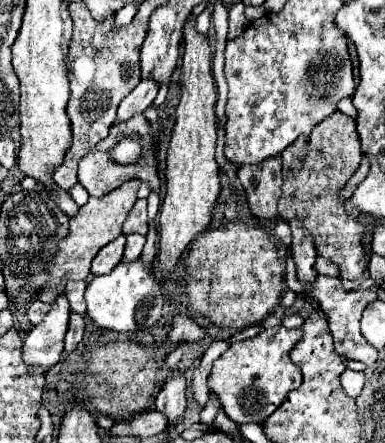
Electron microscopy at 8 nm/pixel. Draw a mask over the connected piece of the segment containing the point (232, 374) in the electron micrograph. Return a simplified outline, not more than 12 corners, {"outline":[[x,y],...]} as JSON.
{"outline":[[283,325],[233,343],[209,391],[235,423],[263,423],[299,389]]}

